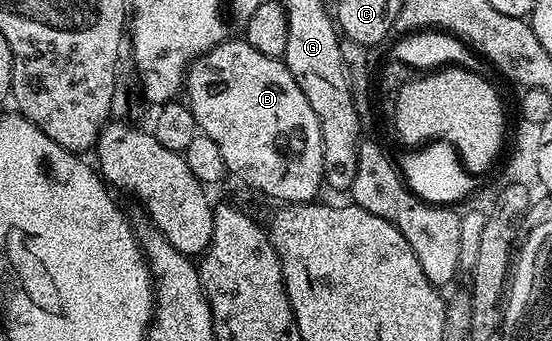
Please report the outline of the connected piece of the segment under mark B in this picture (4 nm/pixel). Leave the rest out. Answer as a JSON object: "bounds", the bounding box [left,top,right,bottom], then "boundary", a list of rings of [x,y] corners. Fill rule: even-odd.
{"bounds":[184,40,324,204],"boundary":[[[244,40],[221,42],[219,46],[212,48],[207,54],[198,55],[190,63],[190,68],[186,71],[184,98],[190,107],[192,116],[196,116],[199,131],[209,136],[210,139],[216,140],[216,144],[220,144],[220,153],[224,155],[227,171],[231,175],[235,174],[244,185],[251,186],[252,189],[259,190],[260,193],[267,194],[270,198],[275,198],[278,204],[313,202],[319,197],[318,193],[324,190],[324,148],[320,136],[320,120],[316,120],[316,112],[312,112],[312,104],[304,100],[304,92],[300,92],[300,84],[296,84],[285,61],[264,56],[264,52],[256,52],[256,48],[252,48]]]}

